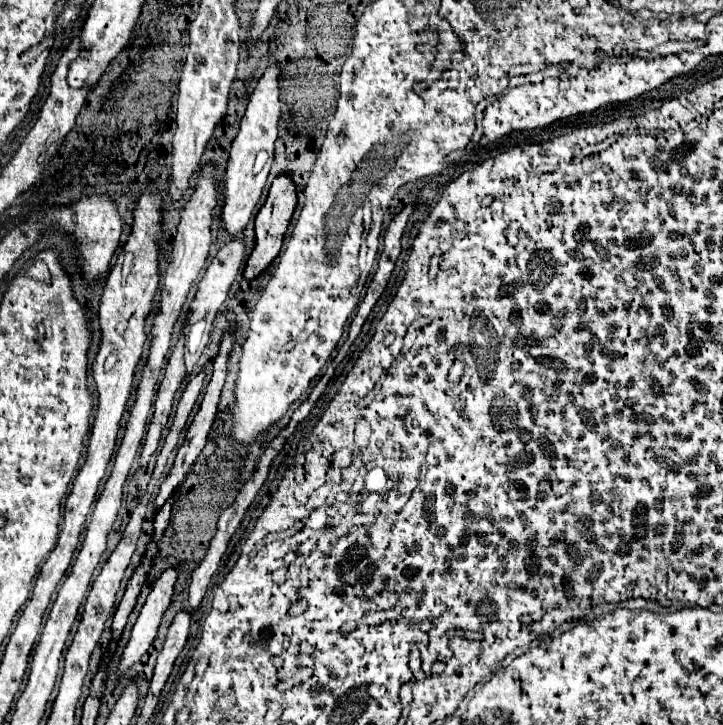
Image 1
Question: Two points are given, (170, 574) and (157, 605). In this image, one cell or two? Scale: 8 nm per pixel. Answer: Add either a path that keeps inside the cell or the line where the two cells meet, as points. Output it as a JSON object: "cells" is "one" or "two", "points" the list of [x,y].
{"cells":"one","points":[[158,590]]}

